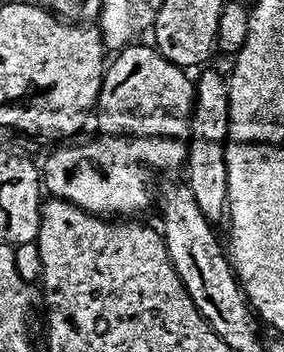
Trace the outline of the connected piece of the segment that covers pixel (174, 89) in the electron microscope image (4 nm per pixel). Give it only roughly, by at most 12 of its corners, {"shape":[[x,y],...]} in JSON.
{"shape":[[154,46],[106,64],[98,110],[113,128],[175,139],[187,158],[195,84]]}

